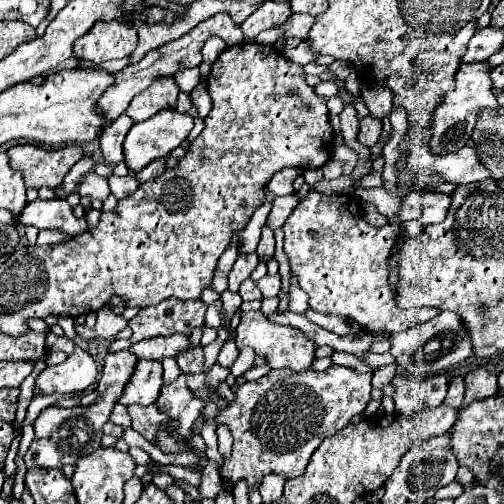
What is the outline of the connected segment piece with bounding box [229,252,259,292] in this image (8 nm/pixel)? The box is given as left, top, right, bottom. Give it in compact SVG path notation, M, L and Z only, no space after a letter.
M255 252L253 254L239 254L231 272L229 272L229 290L237 292L239 284L251 276L251 272L257 268L257 264L259 264L259 256Z

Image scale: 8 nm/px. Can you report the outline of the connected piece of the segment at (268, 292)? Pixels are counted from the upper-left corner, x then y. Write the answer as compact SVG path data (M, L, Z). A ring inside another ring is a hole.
M263 276L261 280L257 280L257 288L261 290L263 298L273 298L279 294L279 286L281 286L281 278L277 276Z

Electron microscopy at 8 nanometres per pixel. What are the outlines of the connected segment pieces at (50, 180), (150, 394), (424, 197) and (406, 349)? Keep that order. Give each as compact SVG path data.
M15 144L7 150L9 166L21 170L27 188L57 188L61 186L69 168L83 158L79 146L65 146L61 150L45 150L33 144Z
M139 360L119 402L125 406L127 404L149 406L157 402L161 392L161 374L163 366L159 360Z
M411 192L403 198L401 210L399 210L399 220L407 222L417 218L423 226L437 224L445 220L445 214L451 204L451 194L441 194L441 192Z
M441 312L439 316L431 318L425 324L419 324L405 332L393 334L393 336L389 336L389 342L391 342L389 352L395 356L395 364L397 364L399 372L403 372L403 376L417 376L417 374L423 376L429 372L435 374L435 372L447 370L449 366L463 362L465 358L469 358L473 354L471 346L469 346L469 334L453 312Z

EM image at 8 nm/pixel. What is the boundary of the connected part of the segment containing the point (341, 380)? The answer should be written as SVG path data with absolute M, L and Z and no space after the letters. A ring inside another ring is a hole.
M213 364L213 366L211 366L211 368L207 370L207 372L199 372L199 374L187 374L187 386L189 386L189 390L191 390L191 392L193 392L195 396L199 396L201 400L205 400L205 408L201 410L201 416L199 416L199 418L197 418L197 422L193 424L193 434L199 434L199 432L201 432L201 428L203 428L203 426L205 426L207 422L213 422L215 426L221 426L221 424L223 424L223 426L227 426L227 428L229 428L229 432L233 434L233 450L231 450L231 456L227 456L227 458L223 458L223 466L221 466L221 478L223 478L223 480L225 480L225 482L227 482L227 484L229 484L231 488L235 488L239 480L245 480L245 482L247 482L247 488L249 488L249 494L251 494L253 490L257 490L257 488L261 486L261 482L263 482L263 478L265 478L267 474L277 474L277 476L283 476L283 478L297 478L297 476L301 476L301 474L305 472L305 468L307 468L307 464L309 464L309 458L311 458L311 454L313 454L313 452L317 450L317 446L319 446L319 444L321 444L321 442L323 442L323 440L325 440L327 436L333 436L333 434L337 434L339 430L343 430L343 428L345 428L345 426L347 426L349 422L351 422L351 418L353 418L355 414L361 414L361 412L365 410L365 406L367 406L367 402L371 400L371 372L365 372L365 374L359 374L357 370L351 370L351 368L345 368L345 366L335 366L335 364L333 364L333 366L329 366L329 368L327 368L327 370L323 370L323 372L313 372L313 370L303 370L303 372L293 372L293 370L271 370L271 372L267 374L267 376L263 376L263 378L259 378L259 380L255 380L255 382L245 382L245 384L241 384L239 388L235 388L235 398L233 398L231 402L227 402L227 408L219 408L219 406L215 404L215 400L213 400L211 396L213 396L213 394L217 394L217 386L219 386L219 384L221 384L221 382L223 382L223 380L225 380L227 376L229 376L229 368L225 368L225 366L221 366L221 364ZM227 470L233 470L233 472L237 472L237 476L243 476L243 478L239 478L239 480L237 480L237 478L233 478L233 480L231 480L231 478L227 478L227 476L229 476L229 472L227 472ZM251 472L255 472L255 478L249 478L249 480L247 480L245 476L247 476L247 474L251 474Z

